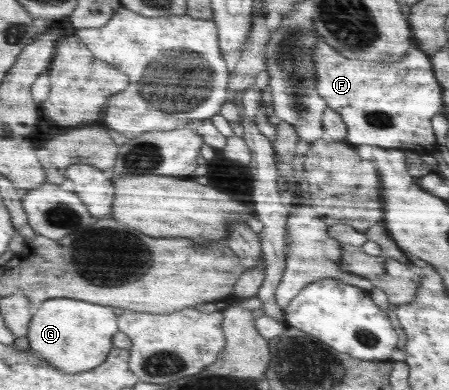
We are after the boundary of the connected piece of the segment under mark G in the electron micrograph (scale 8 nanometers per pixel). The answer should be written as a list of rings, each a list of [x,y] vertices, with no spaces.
[[[50,298],[35,307],[26,335],[30,349],[48,365],[57,367],[65,374],[75,374],[105,362],[114,348],[113,336],[119,331],[118,316],[112,306],[85,302],[83,299]]]

